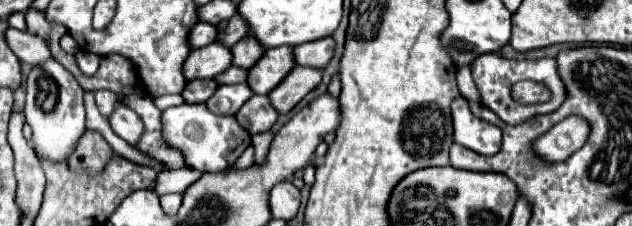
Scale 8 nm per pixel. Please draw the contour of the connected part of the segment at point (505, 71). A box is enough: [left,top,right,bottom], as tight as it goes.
[472,54,566,124]

